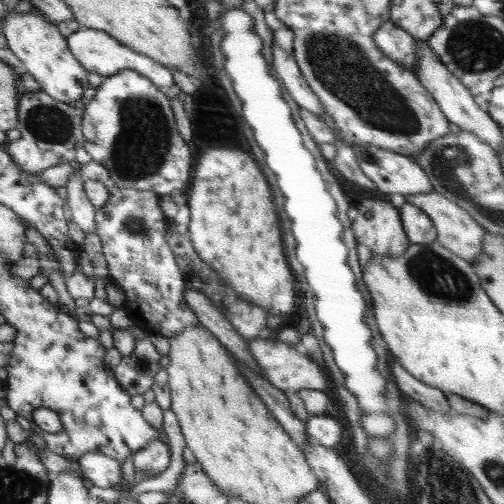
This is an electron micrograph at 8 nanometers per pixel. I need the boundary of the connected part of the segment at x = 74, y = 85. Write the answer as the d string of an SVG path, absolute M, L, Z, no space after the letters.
M9 6L9 15L5 22L5 35L8 37L11 49L24 64L24 70L32 73L50 96L66 102L84 100L84 92L90 85L89 70L76 58L72 52L67 36L60 32L59 25L49 21L46 16L35 14L32 10L26 15L20 15L15 6Z

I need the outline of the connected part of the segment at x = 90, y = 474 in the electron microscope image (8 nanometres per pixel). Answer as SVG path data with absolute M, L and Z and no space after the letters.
M89 452L78 460L85 476L96 486L110 488L123 482L122 461L103 452Z

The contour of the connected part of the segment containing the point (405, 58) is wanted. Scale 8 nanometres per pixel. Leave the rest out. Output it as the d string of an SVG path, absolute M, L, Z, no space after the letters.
M389 20L376 30L373 39L376 47L386 57L398 61L404 68L414 72L415 64L419 58L417 42L411 34Z

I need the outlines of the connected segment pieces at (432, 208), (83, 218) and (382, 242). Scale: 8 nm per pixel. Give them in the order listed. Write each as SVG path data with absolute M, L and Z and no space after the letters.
M430 190L430 193L406 195L404 199L405 203L423 209L431 217L438 230L438 242L444 248L451 249L452 253L462 257L470 264L479 259L483 253L483 239L486 238L486 231L461 205L448 201L448 198L444 197L443 194L434 190Z
M74 171L68 182L67 204L73 212L74 221L86 234L96 233L98 207L90 201L85 188L85 178L82 171Z
M364 200L358 206L359 213L351 222L355 240L364 244L374 257L398 257L404 255L410 242L402 230L401 214L391 202Z

